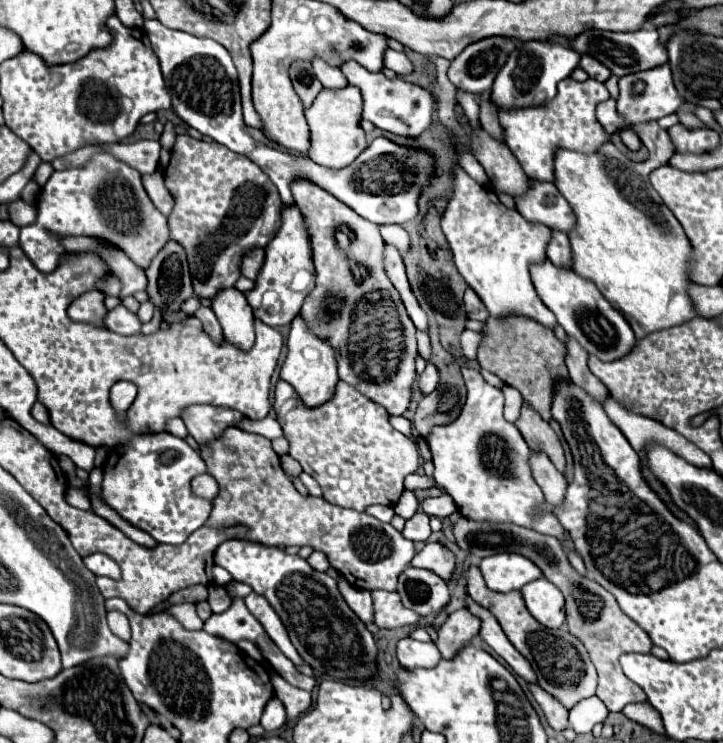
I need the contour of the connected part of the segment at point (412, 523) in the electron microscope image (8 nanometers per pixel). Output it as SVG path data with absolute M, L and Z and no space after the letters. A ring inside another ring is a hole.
M418 511L414 513L414 517L410 517L404 525L404 531L402 535L406 539L412 539L412 541L424 541L430 537L430 525L428 525L428 515L424 511Z

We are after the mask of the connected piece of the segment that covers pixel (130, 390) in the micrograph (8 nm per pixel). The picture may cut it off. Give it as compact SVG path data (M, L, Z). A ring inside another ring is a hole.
M128 381L114 383L110 389L110 401L112 401L114 409L118 409L120 413L126 411L134 401L134 393L136 393L136 389L132 383L128 383Z

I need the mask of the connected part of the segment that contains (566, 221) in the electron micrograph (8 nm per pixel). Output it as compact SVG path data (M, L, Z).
M532 181L530 195L516 199L518 213L530 223L542 223L552 231L570 233L576 225L576 215L568 201L560 195L554 183Z

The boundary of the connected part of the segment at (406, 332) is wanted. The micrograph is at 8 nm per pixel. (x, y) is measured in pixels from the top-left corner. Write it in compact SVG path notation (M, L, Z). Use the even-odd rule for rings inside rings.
M294 183L292 195L310 227L316 265L316 287L306 297L300 315L310 323L316 335L328 337L332 347L336 347L338 375L342 381L374 403L386 407L390 415L402 415L410 405L412 385L416 379L416 327L384 271L384 241L378 225L362 219L350 207L332 195L326 195L326 191L312 183ZM338 225L348 225L354 231L348 249L340 249L336 243ZM360 263L368 267L368 277L356 281L352 265ZM332 307L338 309L332 311Z

